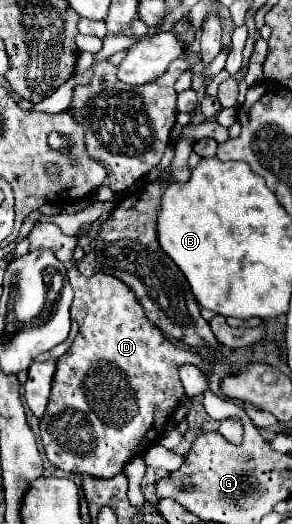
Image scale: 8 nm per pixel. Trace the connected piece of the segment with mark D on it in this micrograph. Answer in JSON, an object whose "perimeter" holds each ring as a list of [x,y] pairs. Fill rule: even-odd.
{"perimeter":[[[76,268],[68,270],[68,280],[74,290],[72,318],[80,324],[78,336],[70,350],[58,358],[58,368],[52,382],[52,396],[46,412],[40,420],[40,436],[48,460],[68,474],[90,474],[96,478],[116,476],[136,454],[142,454],[148,446],[156,444],[164,436],[164,426],[184,388],[178,378],[180,364],[196,364],[203,373],[211,368],[213,359],[192,354],[186,348],[178,348],[164,338],[144,316],[134,294],[116,278],[102,272],[86,278]]]}

